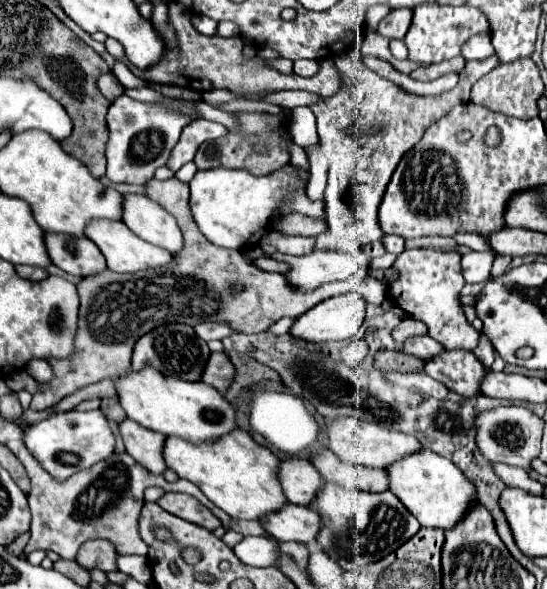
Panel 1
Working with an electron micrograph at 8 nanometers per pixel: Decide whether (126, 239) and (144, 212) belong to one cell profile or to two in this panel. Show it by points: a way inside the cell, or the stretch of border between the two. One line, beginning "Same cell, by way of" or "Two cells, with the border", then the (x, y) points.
Two cells, with the border (122, 220), (137, 237), (157, 245), (157, 247), (166, 249), (174, 256)

